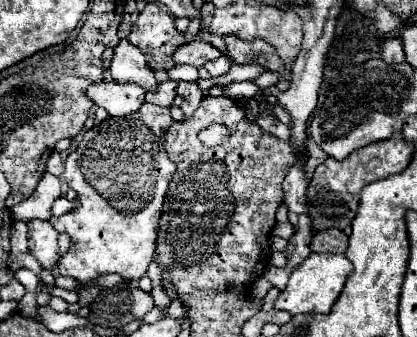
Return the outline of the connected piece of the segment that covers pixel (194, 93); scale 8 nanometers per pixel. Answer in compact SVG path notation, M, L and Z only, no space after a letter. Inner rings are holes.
M178 82L178 94L182 94L186 98L186 106L180 106L182 112L186 114L186 118L192 116L192 112L198 108L204 92L200 90L198 82Z

